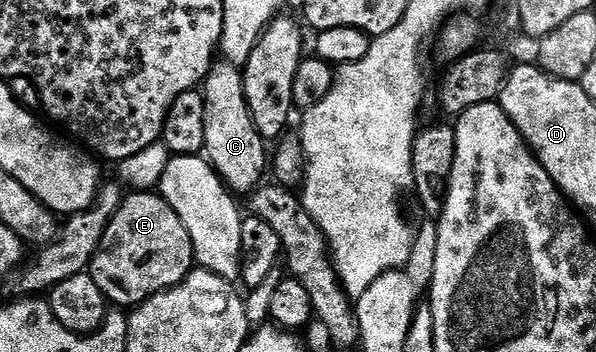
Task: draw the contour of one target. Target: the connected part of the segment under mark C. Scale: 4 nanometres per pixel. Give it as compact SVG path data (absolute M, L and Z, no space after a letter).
M216 62L212 64L211 72L207 75L201 91L205 102L205 146L203 152L215 167L215 173L220 176L232 193L250 194L264 183L263 175L269 172L269 150L267 154L268 145L257 130L257 126L253 126L253 118L249 114L249 106L243 89L243 73L234 64Z

